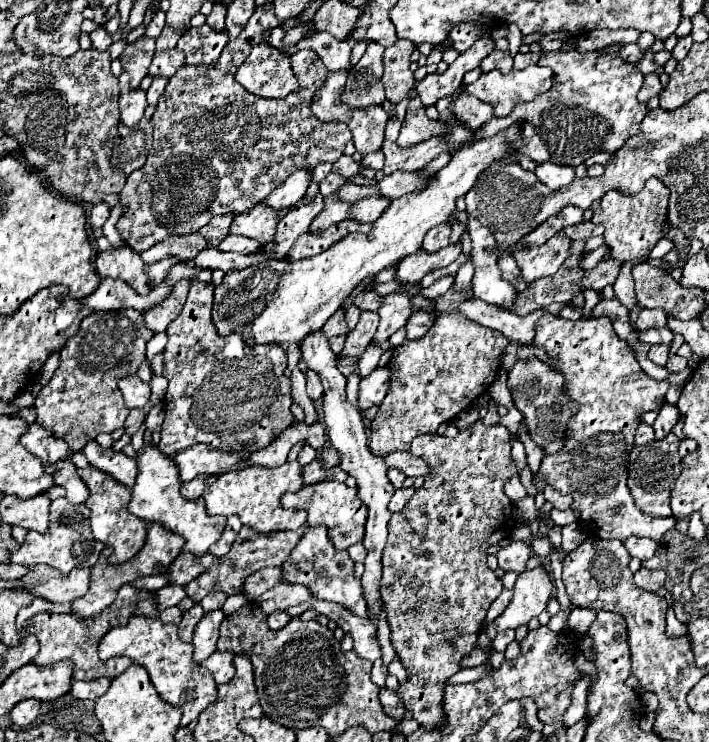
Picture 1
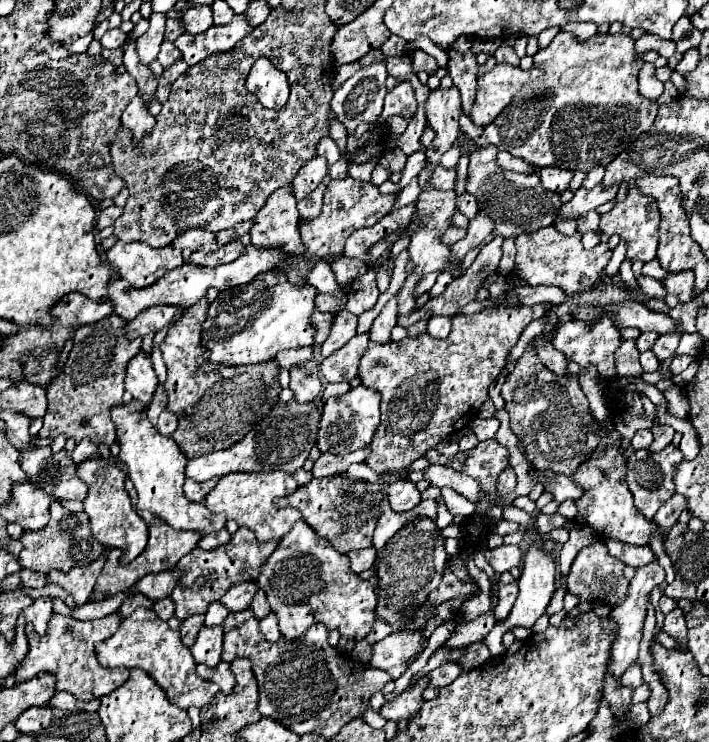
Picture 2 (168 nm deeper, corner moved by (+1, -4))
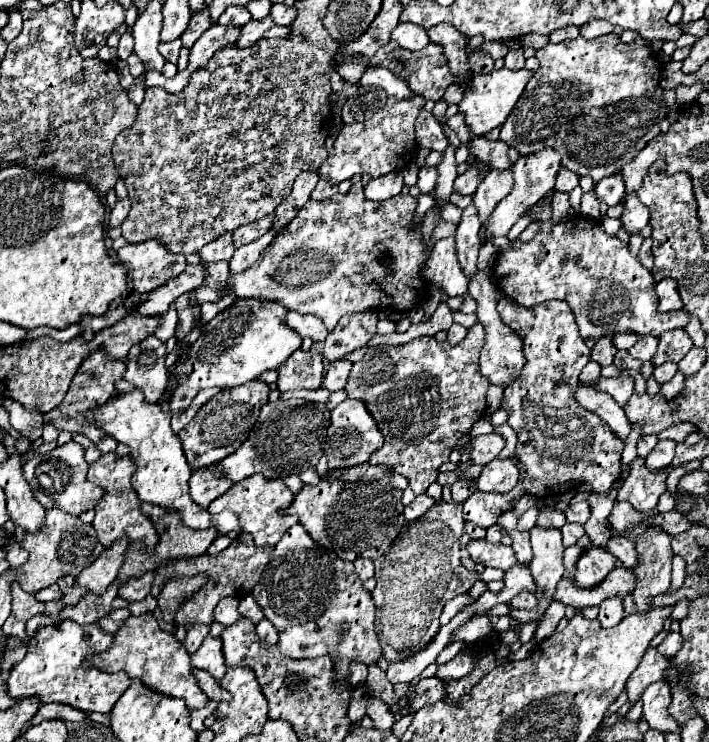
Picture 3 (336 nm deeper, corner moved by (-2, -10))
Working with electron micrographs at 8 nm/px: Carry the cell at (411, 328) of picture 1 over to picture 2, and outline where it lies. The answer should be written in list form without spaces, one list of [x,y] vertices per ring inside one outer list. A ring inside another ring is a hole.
[[[431,317],[427,325],[427,333],[437,339],[447,339],[451,333],[451,319],[449,317]]]

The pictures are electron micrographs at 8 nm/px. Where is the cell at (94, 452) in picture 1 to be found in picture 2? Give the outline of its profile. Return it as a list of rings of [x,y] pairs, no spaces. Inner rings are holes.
[[[83,439],[83,441],[77,443],[77,447],[73,449],[71,455],[73,455],[73,461],[79,465],[81,461],[85,461],[85,459],[89,459],[89,457],[97,457],[97,455],[99,455],[99,449],[97,449],[97,445],[91,443],[89,439]]]

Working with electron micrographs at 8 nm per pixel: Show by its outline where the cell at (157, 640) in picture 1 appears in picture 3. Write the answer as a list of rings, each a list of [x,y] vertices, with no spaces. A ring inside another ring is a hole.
[[[152,613],[144,615],[130,615],[126,623],[116,631],[112,645],[104,653],[96,653],[90,657],[90,663],[106,673],[118,673],[124,671],[130,679],[140,679],[150,689],[170,695],[170,697],[184,697],[186,707],[190,711],[202,709],[208,705],[208,697],[198,687],[196,677],[192,675],[190,655],[186,647],[172,635],[158,627]]]

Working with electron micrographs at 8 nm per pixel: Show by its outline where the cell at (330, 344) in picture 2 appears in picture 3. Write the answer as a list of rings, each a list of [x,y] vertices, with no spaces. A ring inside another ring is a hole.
[[[362,311],[354,315],[344,315],[336,329],[328,333],[322,351],[328,361],[344,359],[354,349],[366,345],[376,335],[378,313],[376,311]]]

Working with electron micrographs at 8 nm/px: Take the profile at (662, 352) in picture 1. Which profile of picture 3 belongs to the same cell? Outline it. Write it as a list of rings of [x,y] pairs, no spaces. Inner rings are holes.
[[[684,329],[666,331],[666,333],[660,337],[658,351],[656,351],[656,355],[652,357],[652,365],[662,365],[662,363],[666,363],[666,361],[678,363],[678,361],[688,353],[690,347],[692,347],[692,339],[686,335]]]

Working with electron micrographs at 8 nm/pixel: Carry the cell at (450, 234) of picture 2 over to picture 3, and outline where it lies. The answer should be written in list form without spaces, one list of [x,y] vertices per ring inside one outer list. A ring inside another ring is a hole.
[[[470,205],[462,213],[462,221],[458,223],[458,229],[454,233],[456,239],[456,255],[462,265],[464,275],[472,275],[476,271],[476,259],[478,259],[478,249],[480,249],[480,219],[476,215],[476,209]]]

